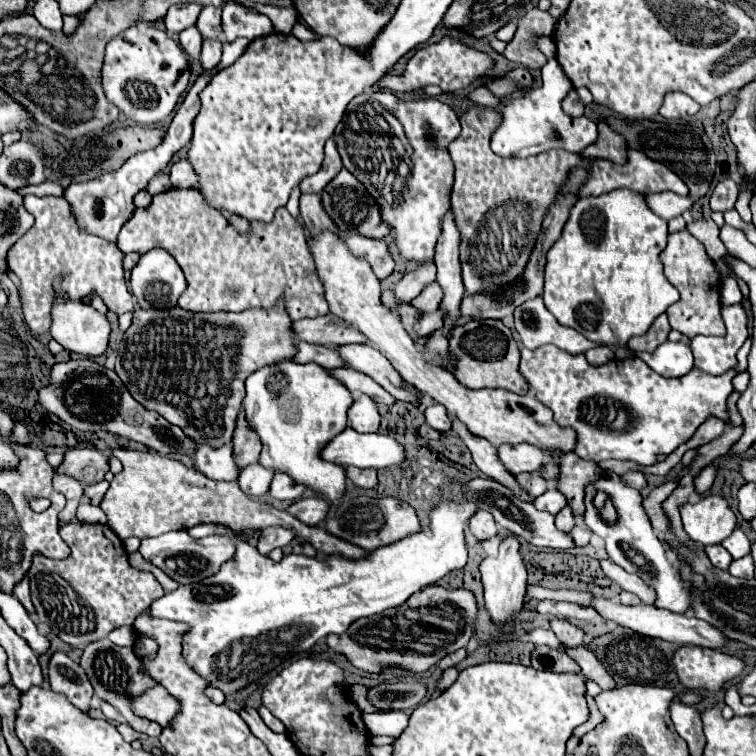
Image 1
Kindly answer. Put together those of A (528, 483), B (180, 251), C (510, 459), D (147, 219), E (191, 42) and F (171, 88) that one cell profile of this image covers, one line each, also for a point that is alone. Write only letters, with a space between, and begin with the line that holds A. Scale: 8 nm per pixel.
A
B D
C
E
F

